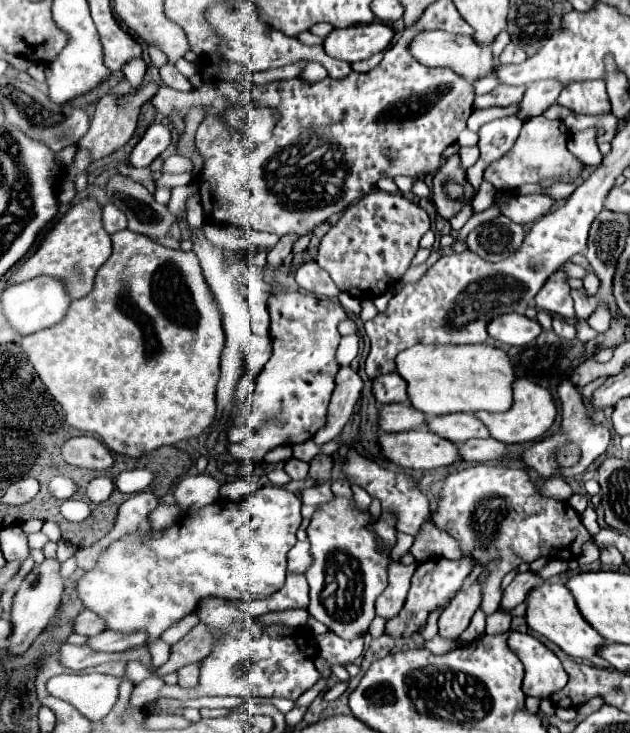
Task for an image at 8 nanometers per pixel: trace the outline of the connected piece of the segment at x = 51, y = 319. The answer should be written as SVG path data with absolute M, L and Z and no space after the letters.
M35 277L31 281L7 287L1 295L1 305L3 305L3 315L9 321L9 325L19 333L19 337L27 337L35 331L47 329L63 319L63 313L69 307L69 297L61 281L53 277Z

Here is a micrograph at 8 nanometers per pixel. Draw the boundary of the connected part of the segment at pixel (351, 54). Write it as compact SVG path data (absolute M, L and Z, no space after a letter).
M383 23L369 25L353 25L345 29L333 29L325 41L323 49L329 57L355 63L369 59L373 53L383 51L393 37L391 27Z

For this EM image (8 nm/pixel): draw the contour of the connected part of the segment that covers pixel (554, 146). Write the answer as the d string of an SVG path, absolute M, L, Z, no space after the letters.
M533 117L533 119L523 123L521 137L513 145L513 149L507 155L503 155L501 159L493 161L485 169L483 179L487 183L491 183L497 191L509 193L509 191L519 189L521 185L537 183L541 177L556 176L563 182L567 182L568 178L572 175L579 173L580 176L585 165L575 155L569 153L567 137L569 137L569 131L567 131L563 121L559 121L559 119L549 121L545 117Z

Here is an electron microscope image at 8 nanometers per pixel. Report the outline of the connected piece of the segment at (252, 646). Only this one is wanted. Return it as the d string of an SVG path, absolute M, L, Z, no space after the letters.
M287 573L285 585L267 599L261 601L227 601L219 597L207 597L199 603L197 615L201 623L209 625L219 633L219 641L209 657L201 663L201 677L195 689L181 689L179 685L167 685L161 677L147 677L131 695L131 707L139 709L159 697L173 697L173 699L191 699L201 695L237 695L245 699L255 697L285 697L297 699L307 689L311 689L319 679L321 671L315 667L313 647L303 641L297 633L285 631L301 631L301 629L287 629L283 625L261 625L257 621L259 615L269 611L283 611L283 609L303 609L309 601L309 585L307 579L299 573Z

